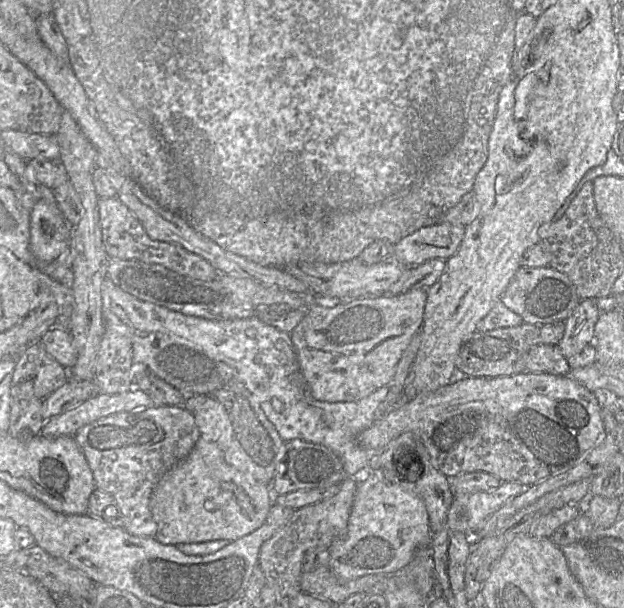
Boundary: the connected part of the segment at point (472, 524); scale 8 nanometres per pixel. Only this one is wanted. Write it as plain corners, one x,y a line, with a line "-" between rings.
502,482
492,491
455,494
448,512
448,528
477,535
493,513
525,492
526,487
515,482

